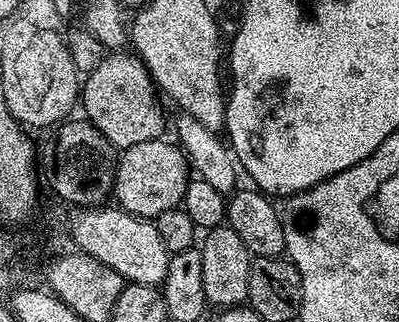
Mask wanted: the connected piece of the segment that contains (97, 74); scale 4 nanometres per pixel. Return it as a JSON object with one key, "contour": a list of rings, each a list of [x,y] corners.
{"contour":[[[121,49],[105,54],[100,64],[87,72],[82,83],[83,114],[117,149],[138,145],[138,141],[159,139],[165,134],[161,96],[139,55],[127,53]]]}

